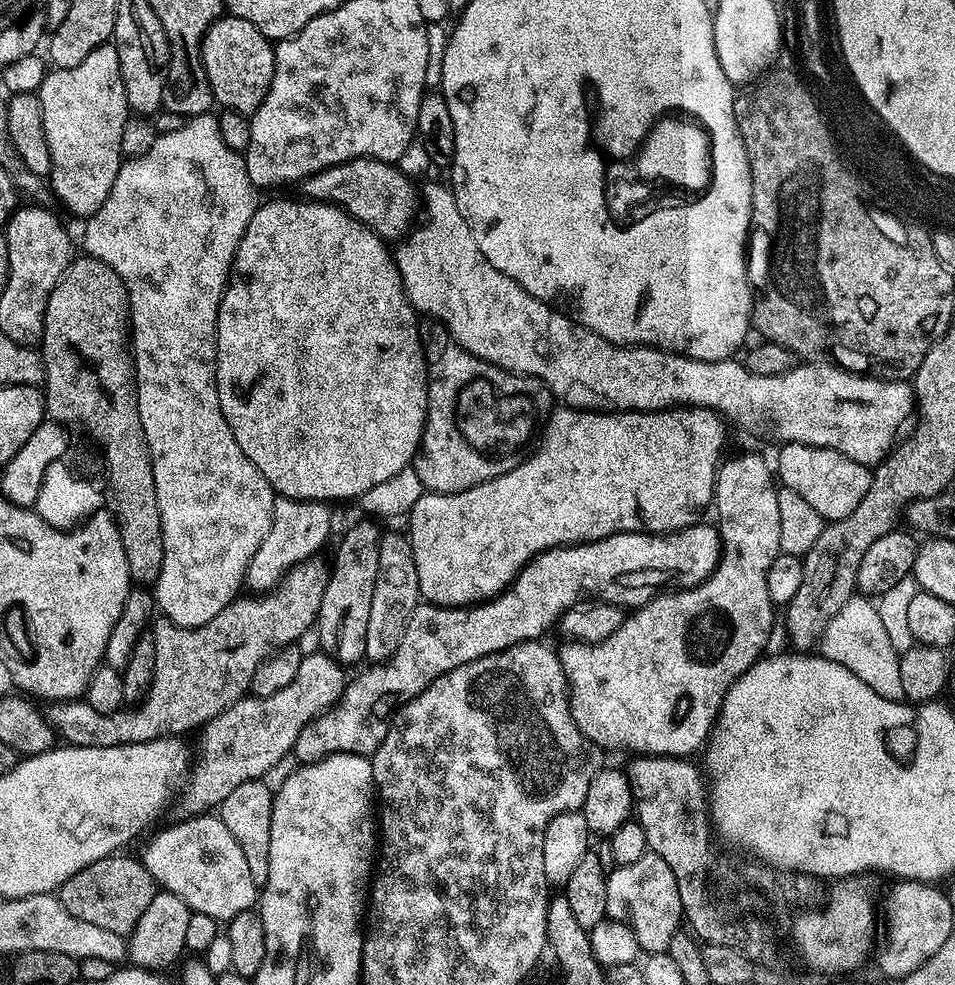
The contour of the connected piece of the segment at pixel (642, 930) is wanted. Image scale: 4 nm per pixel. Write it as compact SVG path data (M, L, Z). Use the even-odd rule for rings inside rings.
M647 852L638 862L630 866L616 866L608 873L606 882L607 919L625 920L638 938L641 953L667 952L670 938L681 931L684 911L682 898L678 898L678 882L674 882L674 870L658 858L658 854Z

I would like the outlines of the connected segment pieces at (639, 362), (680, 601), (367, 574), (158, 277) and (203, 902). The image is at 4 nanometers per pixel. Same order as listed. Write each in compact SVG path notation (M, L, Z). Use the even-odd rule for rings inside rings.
M447 183L428 184L422 188L422 208L428 211L428 221L422 228L417 227L394 252L404 293L412 307L417 313L424 315L425 312L428 318L443 324L449 336L470 355L488 360L508 372L519 372L522 376L541 380L561 405L590 412L666 412L681 406L708 408L725 421L733 420L756 432L768 431L784 444L833 448L846 454L846 458L869 466L879 464L892 451L901 435L900 427L907 422L911 412L913 415L911 383L904 381L903 384L900 378L879 380L876 376L859 376L832 364L820 364L824 362L800 362L786 374L763 376L750 374L750 370L736 358L695 360L660 348L612 344L589 328L583 328L563 311L554 310L551 303L535 300L518 286L518 282L494 270L478 250L474 234L462 218L458 202L454 202L454 194Z
M736 456L733 460L727 460L725 459L716 470L714 509L716 508L717 514L720 515L718 531L722 545L720 562L716 565L716 569L701 584L691 588L680 588L675 590L676 592L668 590L663 594L653 595L647 604L641 604L633 611L636 612L633 616L632 613L625 615L622 626L618 626L618 630L614 630L614 634L610 634L610 638L606 638L597 644L564 642L568 644L558 648L560 665L564 671L564 681L568 689L568 705L572 711L574 722L578 726L578 730L582 730L582 734L586 738L590 738L590 742L594 742L596 747L601 750L621 748L624 752L636 752L632 754L679 756L681 758L691 757L693 755L691 752L697 751L696 753L699 753L705 747L708 734L712 731L712 726L716 722L716 715L719 714L724 701L724 695L730 690L730 686L751 664L755 664L765 655L767 640L770 638L774 623L774 617L772 617L774 605L770 598L770 590L766 590L766 570L770 570L770 562L774 562L774 558L781 553L780 543L778 542L778 498L776 497L778 488L774 483L774 472L769 461L767 464L762 457ZM676 711L680 711L684 715L684 720L672 721L676 716Z
M371 519L358 522L344 536L339 537L336 557L330 560L331 568L326 582L326 594L322 594L322 606L316 615L314 629L320 639L320 647L325 656L332 657L337 664L349 666L365 659L366 626L370 623L370 598L374 590L374 582L378 578L378 545L380 545L381 529L372 525Z
M205 114L185 119L182 130L170 130L170 134L157 135L154 146L140 156L125 159L118 170L118 178L114 178L114 186L102 202L102 206L92 216L87 217L84 228L84 248L89 257L100 259L110 266L128 291L128 314L130 317L130 344L132 359L136 366L136 401L138 402L138 418L142 418L142 430L148 443L148 453L152 459L154 470L154 490L158 494L158 510L162 518L162 570L154 585L156 607L167 619L183 628L197 628L214 614L222 611L227 604L237 599L242 585L248 575L250 558L259 550L262 538L270 530L274 502L278 498L272 491L270 482L262 478L262 470L242 454L242 446L238 446L234 434L230 434L230 426L222 414L222 406L218 402L216 389L216 323L218 322L218 306L224 296L224 288L232 275L232 263L238 250L238 242L242 242L242 234L246 234L246 226L250 218L254 218L258 207L258 189L250 182L250 174L246 174L246 162L243 155L226 144L222 138L222 130L218 128L216 116Z
M205 814L181 819L181 824L164 828L144 848L142 863L165 892L178 894L193 912L210 914L218 922L233 920L257 903L258 885L250 875L242 846L226 830L219 815Z

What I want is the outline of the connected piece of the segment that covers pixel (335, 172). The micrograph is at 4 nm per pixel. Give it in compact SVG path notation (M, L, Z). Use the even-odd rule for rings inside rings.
M369 156L347 160L345 164L330 166L318 174L309 176L303 181L302 188L307 199L343 208L385 242L403 241L413 227L412 219L416 216L416 208L418 212L418 188L408 181L407 174L395 163L371 160Z

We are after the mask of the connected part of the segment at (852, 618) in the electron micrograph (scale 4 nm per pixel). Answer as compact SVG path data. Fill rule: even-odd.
M860 594L853 595L824 628L818 641L818 650L828 660L838 662L852 674L857 674L882 698L898 702L904 700L899 653L891 645L876 604L871 599Z

